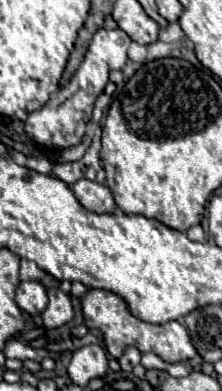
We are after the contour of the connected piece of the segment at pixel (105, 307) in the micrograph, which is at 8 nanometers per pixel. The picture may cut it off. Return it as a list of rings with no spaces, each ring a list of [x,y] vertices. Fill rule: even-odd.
[[[89,289],[87,295],[83,297],[83,317],[84,322],[81,325],[71,329],[71,335],[81,338],[86,335],[90,329],[99,329],[105,335],[105,347],[109,349],[109,353],[113,357],[121,357],[121,353],[125,351],[125,347],[137,347],[141,353],[155,353],[159,355],[165,363],[181,363],[181,361],[189,361],[197,355],[189,331],[185,325],[181,325],[179,321],[167,321],[163,325],[153,325],[153,323],[145,323],[141,319],[137,319],[127,303],[111,293],[111,291],[103,291],[103,289]]]

